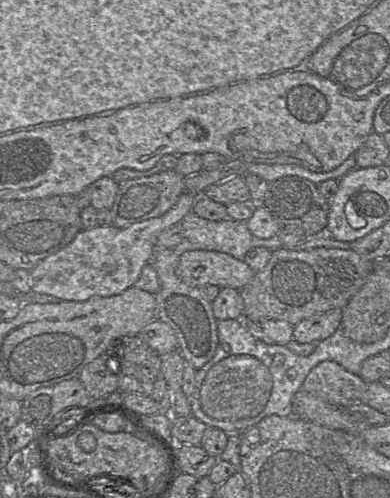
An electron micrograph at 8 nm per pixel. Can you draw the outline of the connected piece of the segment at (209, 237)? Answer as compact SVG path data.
M191 211L180 223L184 228L184 237L181 243L173 249L178 256L187 251L207 250L226 253L236 259L243 260L246 253L252 248L266 247L271 251L278 248L284 248L277 236L269 239L260 239L254 236L249 231L245 221L236 221L232 219L211 221L201 218Z

